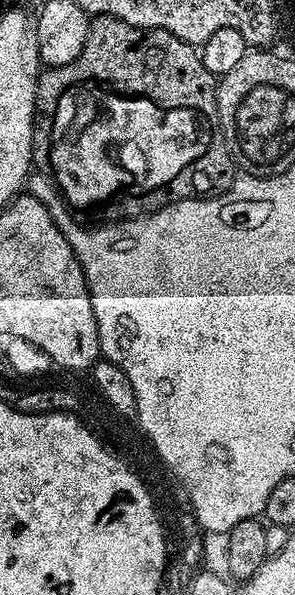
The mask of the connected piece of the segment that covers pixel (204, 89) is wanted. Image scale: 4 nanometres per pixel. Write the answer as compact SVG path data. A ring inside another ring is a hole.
M96 16L87 25L87 37L81 54L77 54L77 58L65 66L40 71L39 79L35 82L35 110L40 117L45 118L45 126L35 127L31 139L31 162L38 175L44 178L52 175L51 135L55 133L55 124L59 124L59 107L61 107L54 107L55 96L59 96L59 92L63 92L63 88L67 88L67 84L71 84L71 80L83 80L83 76L107 76L109 79L115 80L115 84L127 84L127 88L131 88L135 92L147 92L147 96L155 96L155 100L163 100L163 104L192 104L192 106L171 106L171 108L161 108L161 106L151 104L151 108L155 108L157 113L155 149L162 156L175 154L175 160L185 164L193 156L197 156L203 150L203 146L205 146L205 156L211 156L211 153L215 154L217 151L224 151L223 131L215 101L217 78L212 72L205 70L205 62L197 51L196 45L187 44L181 38L160 28L138 28L121 18Z

